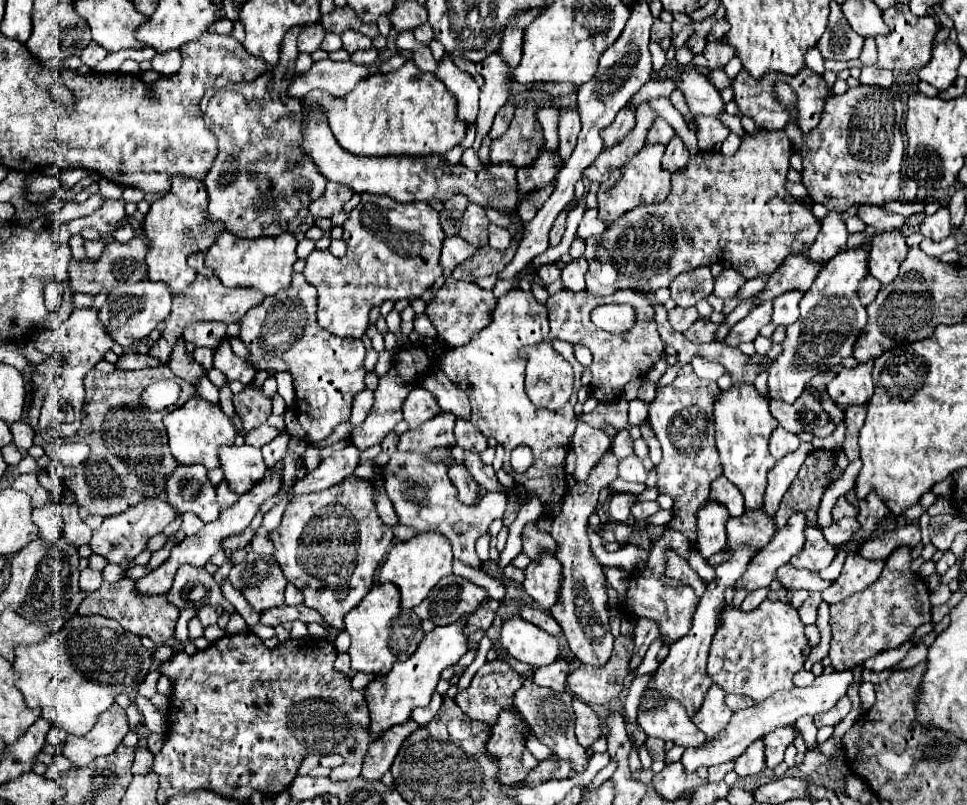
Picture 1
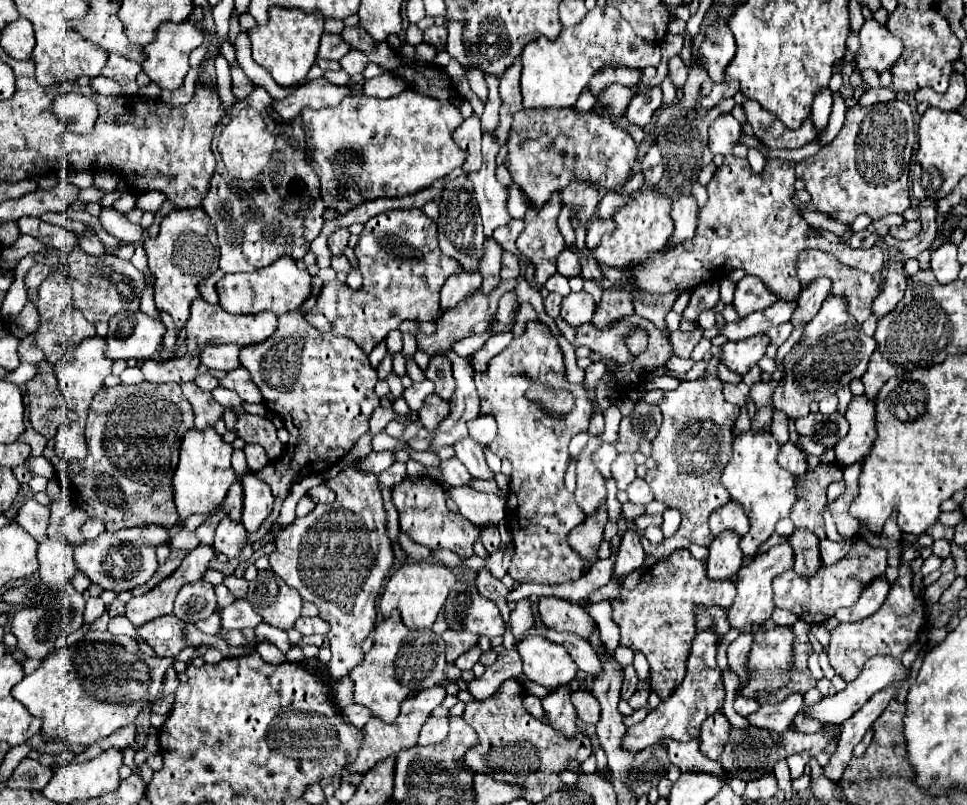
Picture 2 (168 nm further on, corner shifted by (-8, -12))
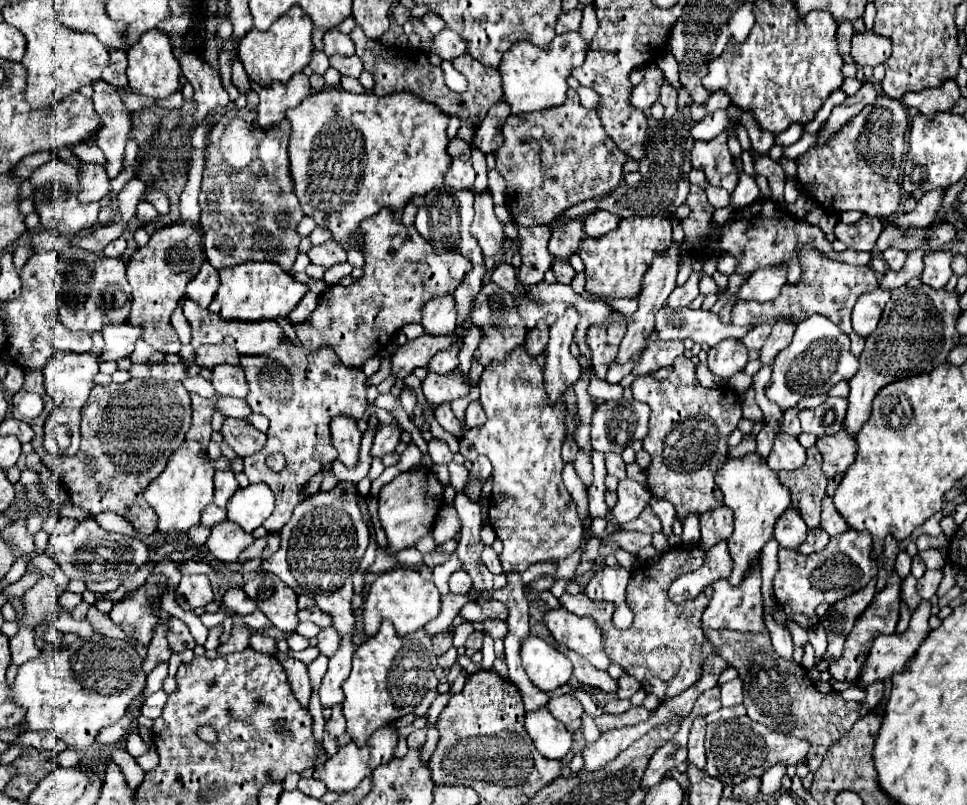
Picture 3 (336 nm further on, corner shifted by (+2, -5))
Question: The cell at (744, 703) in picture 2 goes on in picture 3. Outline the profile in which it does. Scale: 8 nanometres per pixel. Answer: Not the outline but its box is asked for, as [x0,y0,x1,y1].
[720,678,744,706]

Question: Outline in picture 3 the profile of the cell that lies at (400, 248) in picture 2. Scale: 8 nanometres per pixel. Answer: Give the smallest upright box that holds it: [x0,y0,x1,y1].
[296,208,472,368]

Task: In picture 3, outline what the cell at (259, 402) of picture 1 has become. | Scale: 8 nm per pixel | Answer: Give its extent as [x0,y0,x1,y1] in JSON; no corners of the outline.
[222,418,266,458]

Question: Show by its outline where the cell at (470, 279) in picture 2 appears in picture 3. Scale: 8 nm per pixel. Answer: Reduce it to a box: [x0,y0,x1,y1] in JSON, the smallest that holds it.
[422,296,456,336]

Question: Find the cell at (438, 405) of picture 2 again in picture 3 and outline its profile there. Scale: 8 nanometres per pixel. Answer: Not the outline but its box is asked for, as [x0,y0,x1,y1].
[422,370,470,406]

